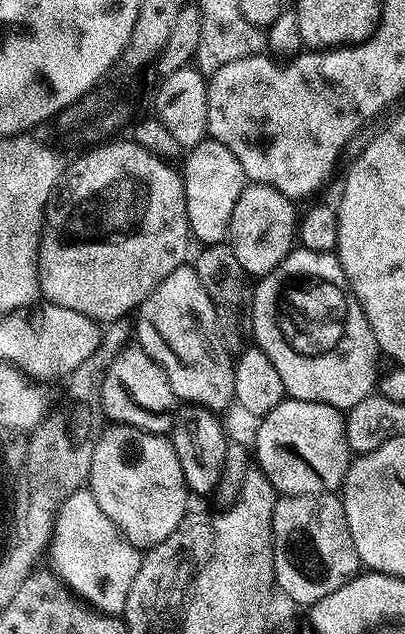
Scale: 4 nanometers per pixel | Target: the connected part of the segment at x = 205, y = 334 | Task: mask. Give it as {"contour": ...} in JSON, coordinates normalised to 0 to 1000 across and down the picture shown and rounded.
{"contour":[[[449,415],[415,438],[375,456],[356,478],[336,487],[336,543],[380,566],[405,584],[415,603],[425,609],[432,625],[462,639],[489,637],[511,644],[516,650],[541,653],[565,637],[580,636],[578,629],[578,569],[580,563],[553,546],[543,533],[543,521],[533,508],[533,489],[523,483],[523,470],[514,470],[514,457],[494,445],[484,426],[467,415]]]}

